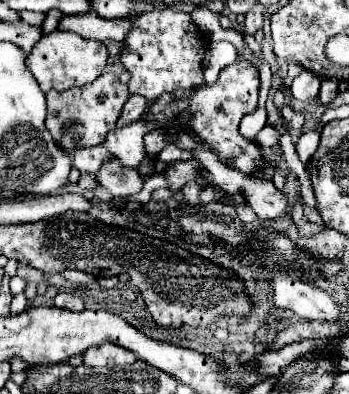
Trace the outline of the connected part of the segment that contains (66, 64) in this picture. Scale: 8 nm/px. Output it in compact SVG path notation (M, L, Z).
M55 30L43 36L35 44L35 48L27 54L25 64L43 92L49 92L49 90L63 92L71 86L85 86L93 82L97 76L101 76L107 66L107 48L103 46L103 42L83 40L81 36L73 32Z

